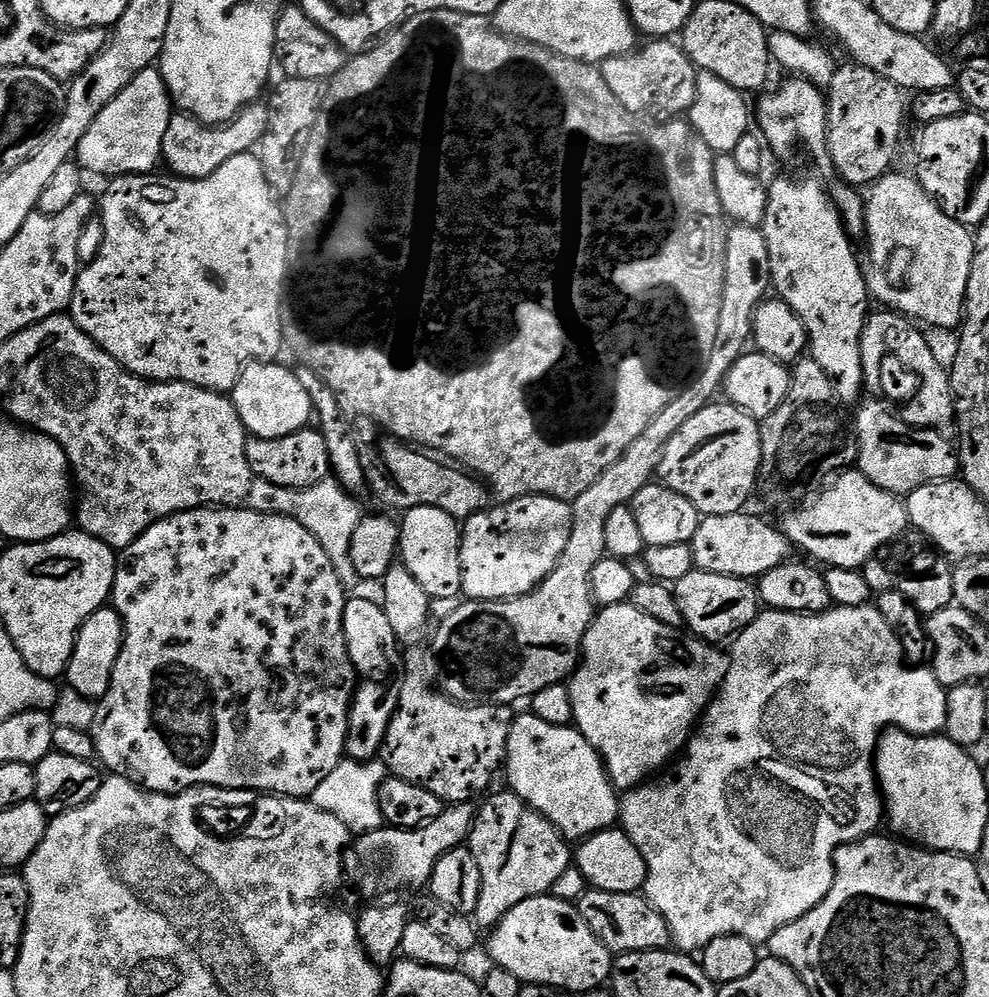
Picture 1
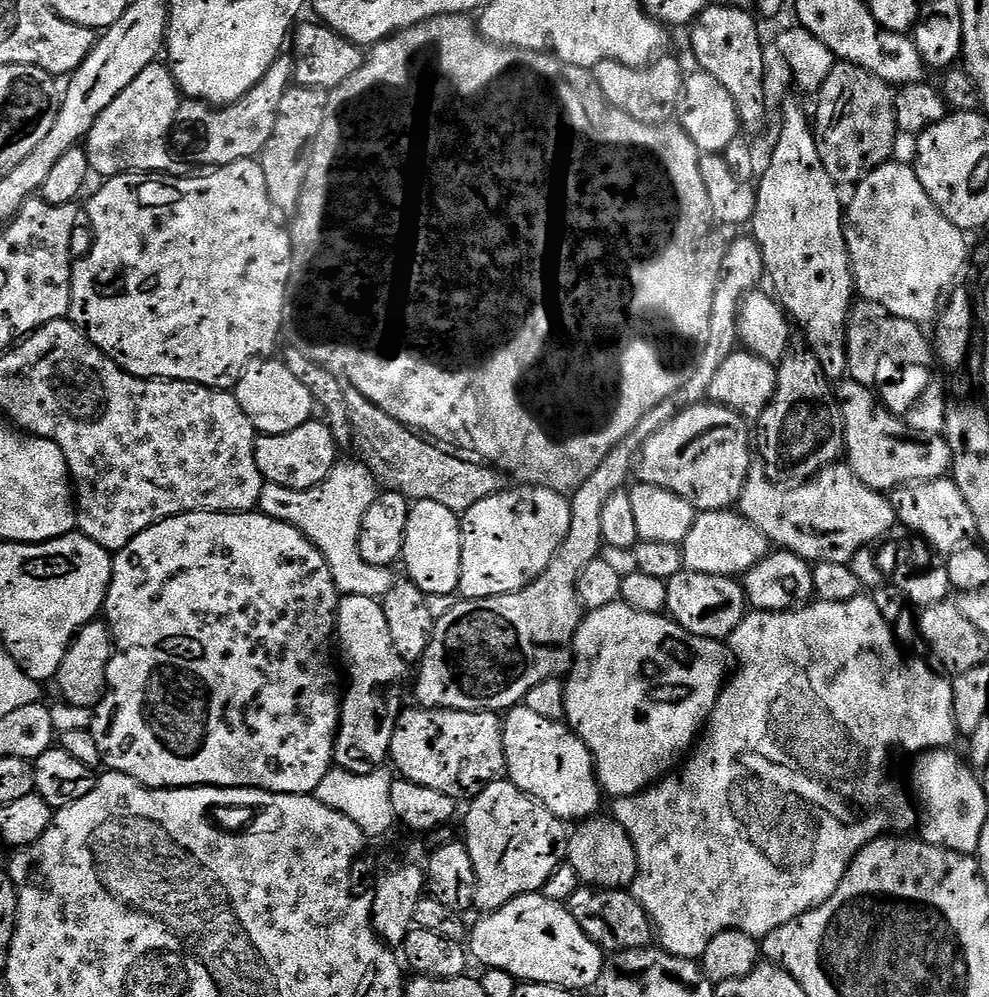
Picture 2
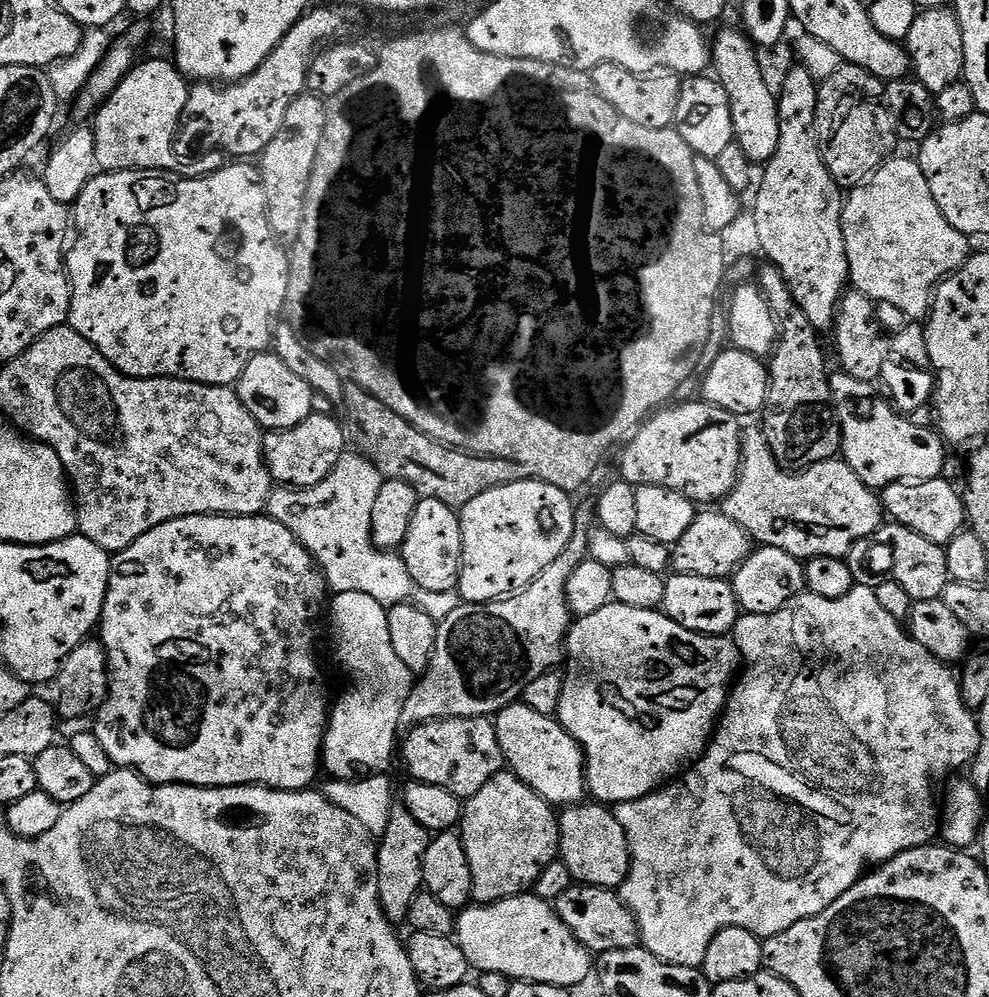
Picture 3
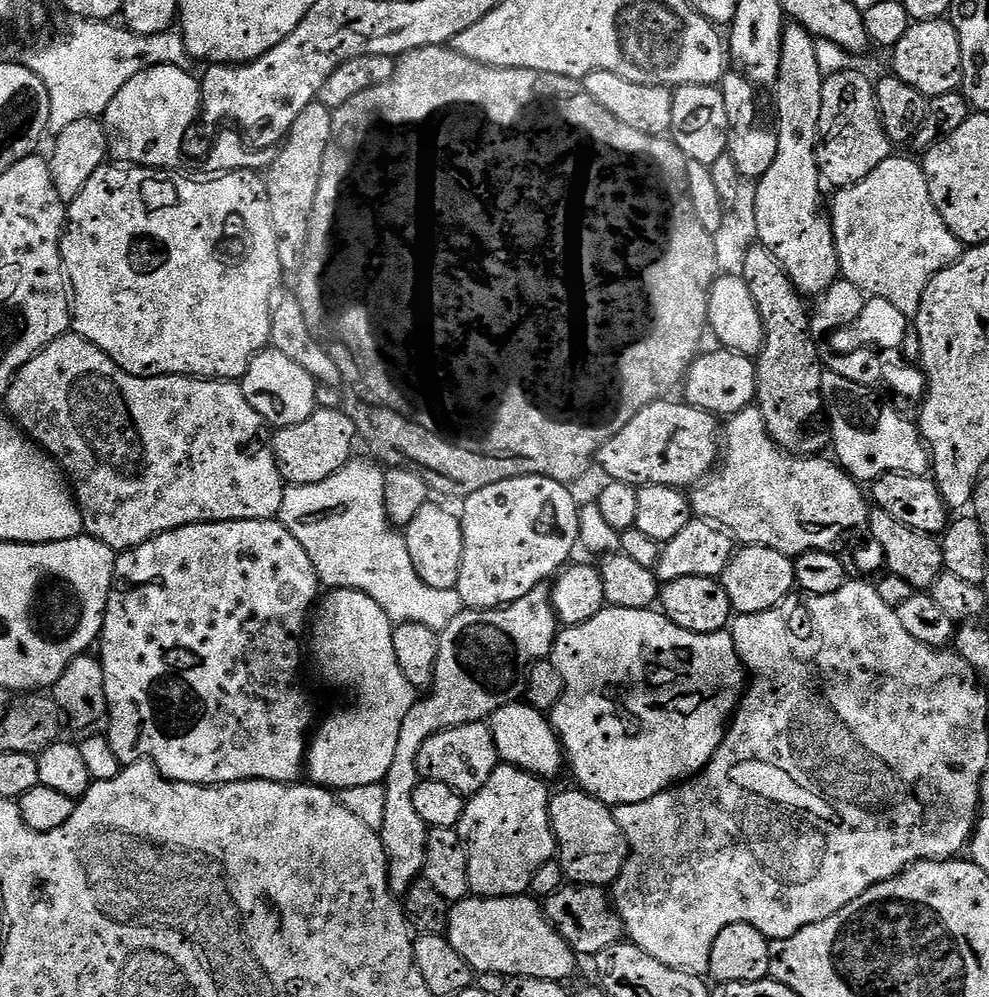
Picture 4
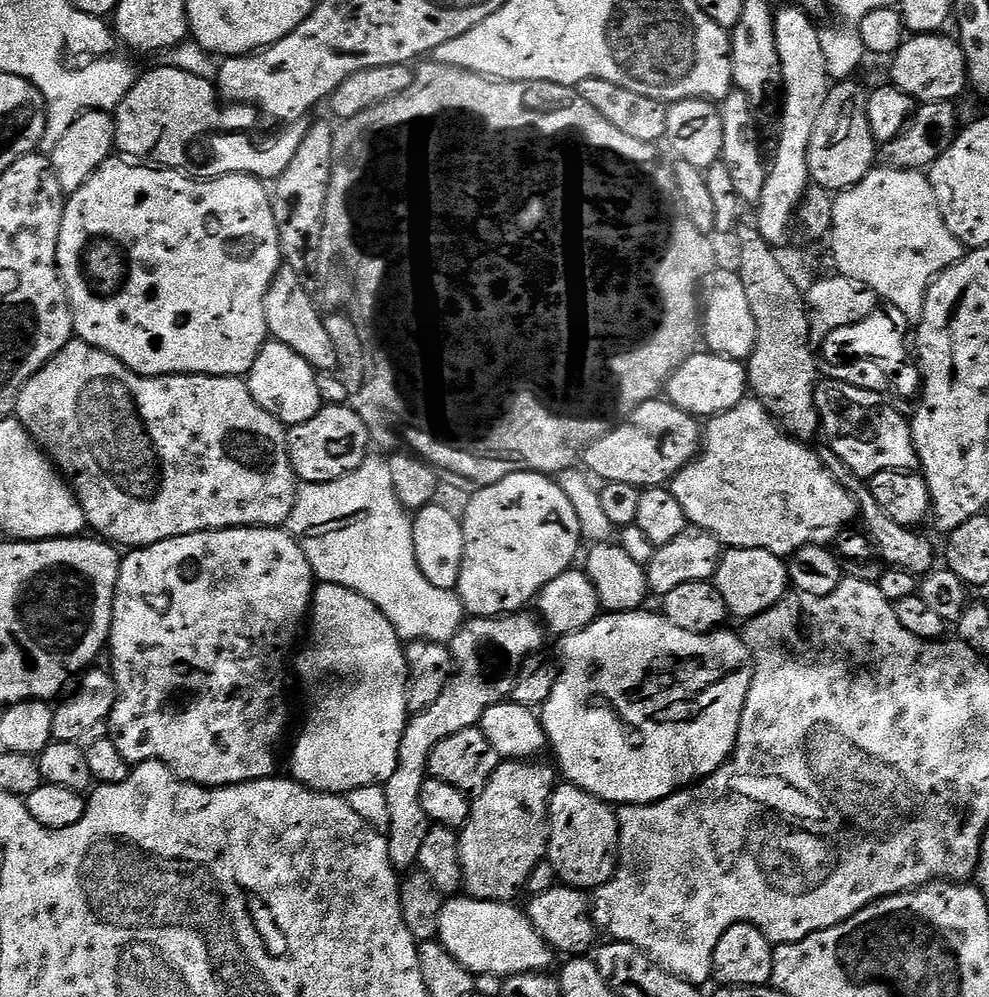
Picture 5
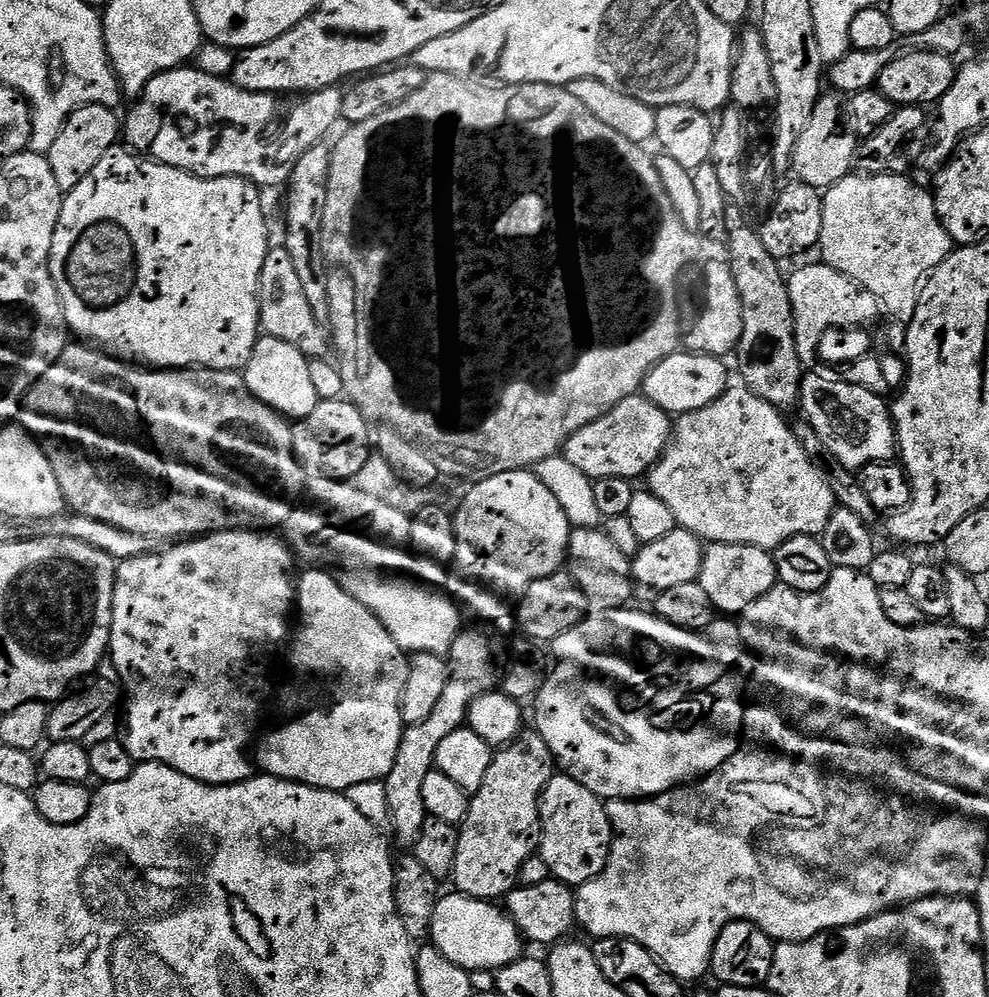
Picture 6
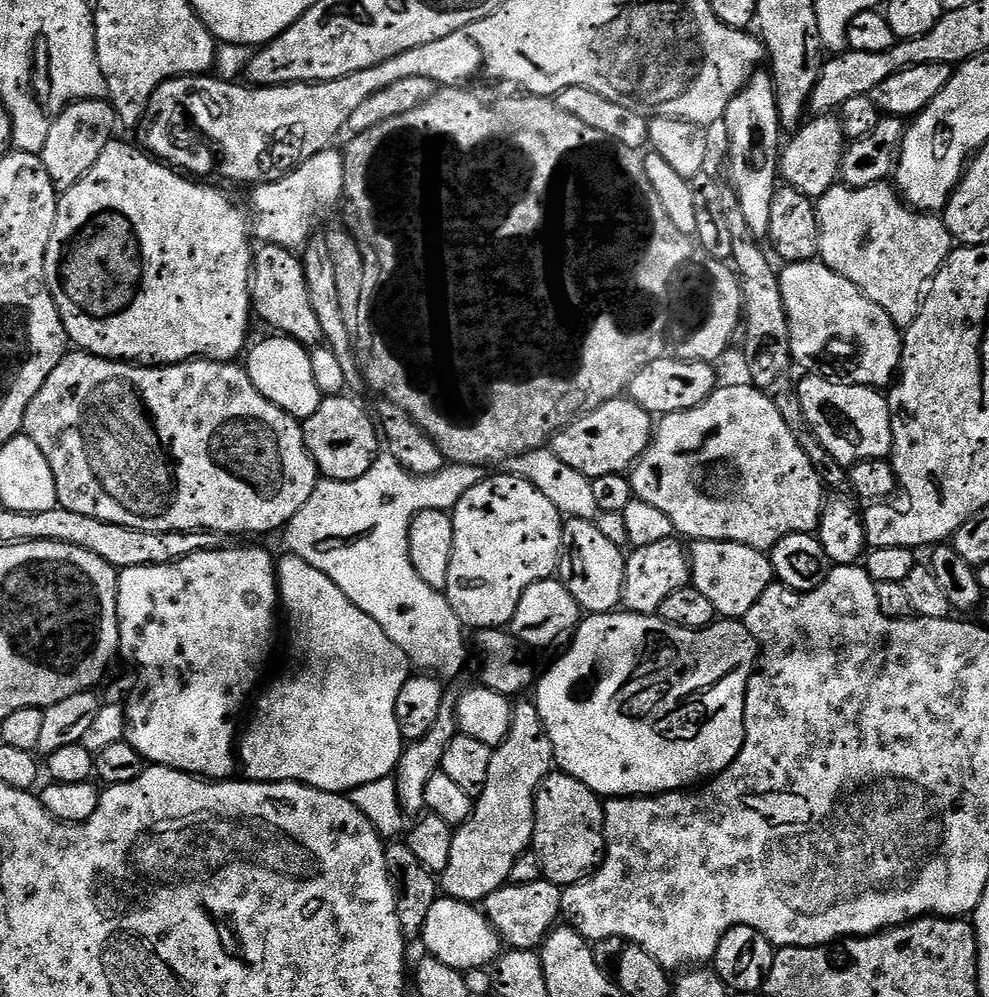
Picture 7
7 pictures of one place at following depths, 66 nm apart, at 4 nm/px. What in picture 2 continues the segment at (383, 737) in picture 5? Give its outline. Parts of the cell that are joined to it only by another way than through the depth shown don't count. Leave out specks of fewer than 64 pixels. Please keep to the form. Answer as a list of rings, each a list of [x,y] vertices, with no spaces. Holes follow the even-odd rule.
[[[344,596],[336,611],[336,640],[339,651],[340,648],[344,651],[348,672],[346,668],[346,691],[340,706],[334,764],[354,774],[370,774],[389,759],[396,722],[405,703],[404,675],[409,665],[400,657],[379,599]]]

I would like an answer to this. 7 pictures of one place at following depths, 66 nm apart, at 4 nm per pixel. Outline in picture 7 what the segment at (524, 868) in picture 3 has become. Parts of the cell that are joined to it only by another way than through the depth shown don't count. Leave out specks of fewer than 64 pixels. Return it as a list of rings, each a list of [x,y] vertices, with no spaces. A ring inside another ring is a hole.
[[[517,703],[512,709],[512,725],[506,738],[492,749],[490,774],[486,774],[486,786],[482,794],[475,797],[468,821],[455,829],[450,848],[450,862],[446,862],[446,870],[438,876],[438,884],[445,897],[476,906],[511,881],[514,864],[532,848],[536,829],[536,789],[543,784],[547,776],[552,775],[553,771],[552,743],[535,703]]]

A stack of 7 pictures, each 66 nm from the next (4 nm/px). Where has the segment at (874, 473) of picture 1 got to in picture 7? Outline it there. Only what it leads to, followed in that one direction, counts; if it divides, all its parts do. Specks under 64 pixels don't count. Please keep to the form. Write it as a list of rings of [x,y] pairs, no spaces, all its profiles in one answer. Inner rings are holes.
[[[808,376],[798,387],[806,422],[825,450],[840,464],[851,466],[863,460],[882,460],[892,454],[892,419],[883,391],[839,384],[824,376]]]

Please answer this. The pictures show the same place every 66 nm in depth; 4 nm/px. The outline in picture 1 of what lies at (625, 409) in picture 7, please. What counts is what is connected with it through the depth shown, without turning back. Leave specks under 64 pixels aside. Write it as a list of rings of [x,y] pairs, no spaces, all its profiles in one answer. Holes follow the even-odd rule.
[[[727,402],[707,404],[686,426],[666,442],[656,468],[659,483],[682,494],[700,511],[701,517],[745,511],[748,499],[761,479],[761,421]]]

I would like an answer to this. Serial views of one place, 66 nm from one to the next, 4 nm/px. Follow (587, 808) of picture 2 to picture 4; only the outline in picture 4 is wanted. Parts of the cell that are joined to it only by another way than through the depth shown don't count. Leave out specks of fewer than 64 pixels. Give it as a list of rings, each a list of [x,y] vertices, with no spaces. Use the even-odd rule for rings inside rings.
[[[517,702],[502,706],[490,718],[492,737],[501,761],[512,764],[535,776],[549,778],[560,772],[560,767],[565,767],[566,757],[556,729],[545,713],[532,708],[527,702]]]

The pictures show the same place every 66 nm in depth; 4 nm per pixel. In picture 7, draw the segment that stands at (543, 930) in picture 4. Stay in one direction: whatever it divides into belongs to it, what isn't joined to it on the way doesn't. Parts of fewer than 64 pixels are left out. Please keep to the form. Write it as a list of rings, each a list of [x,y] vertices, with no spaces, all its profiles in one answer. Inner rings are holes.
[[[437,898],[426,916],[426,926],[422,933],[424,952],[446,962],[446,966],[466,973],[472,968],[488,968],[501,955],[502,941],[499,932],[492,927],[487,916],[479,907],[463,904],[461,900]]]

